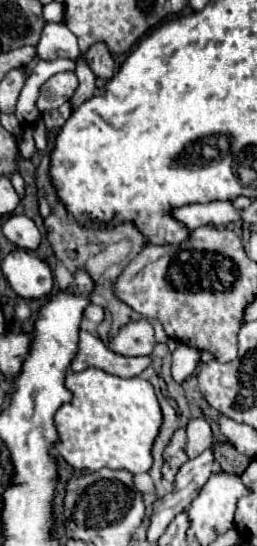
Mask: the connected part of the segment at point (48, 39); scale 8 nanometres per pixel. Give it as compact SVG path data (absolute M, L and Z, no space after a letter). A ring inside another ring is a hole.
M47 23L37 43L37 53L41 59L75 59L81 51L75 41L75 35L63 23Z

